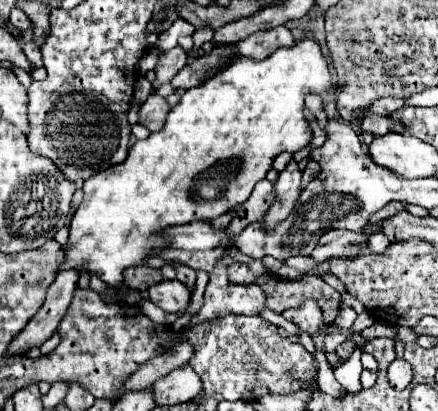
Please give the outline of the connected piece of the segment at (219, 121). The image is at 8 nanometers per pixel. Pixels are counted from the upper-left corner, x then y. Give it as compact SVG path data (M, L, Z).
M307 37L297 41L297 45L293 45L291 49L277 49L265 61L237 57L231 65L223 67L203 85L185 91L181 103L171 109L167 123L159 133L151 133L147 141L137 141L129 149L129 155L123 163L99 171L97 175L85 181L85 199L71 219L69 245L63 247L65 261L59 265L57 273L75 269L77 273L85 271L87 275L97 275L103 283L115 289L117 299L133 305L141 303L139 291L129 289L127 293L121 293L123 271L127 267L143 265L149 257L157 255L157 251L161 251L167 245L167 239L155 237L155 233L161 233L173 225L189 223L193 219L217 219L219 215L249 199L255 183L265 179L267 171L273 167L273 161L279 153L297 153L299 149L307 147L307 143L313 137L311 127L303 117L303 101L307 93L321 95L323 99L331 99L335 95L321 47Z

